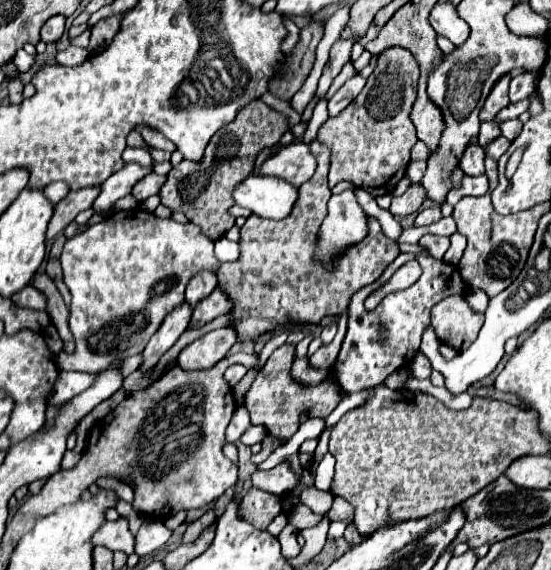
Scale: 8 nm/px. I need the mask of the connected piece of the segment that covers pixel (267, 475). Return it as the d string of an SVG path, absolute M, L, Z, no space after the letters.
M278 464L272 470L256 470L252 474L252 484L260 490L284 496L288 490L296 486L296 476L292 474L288 464Z

